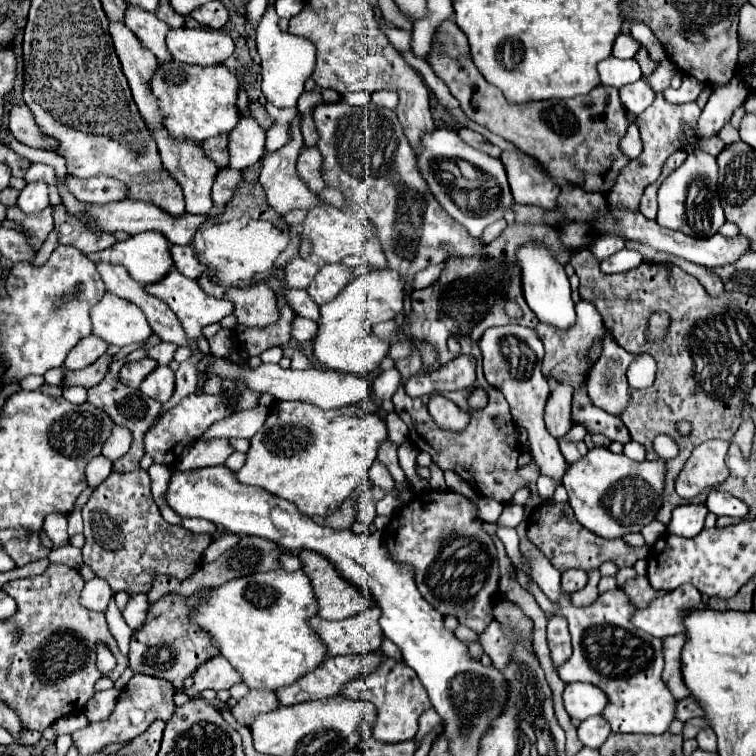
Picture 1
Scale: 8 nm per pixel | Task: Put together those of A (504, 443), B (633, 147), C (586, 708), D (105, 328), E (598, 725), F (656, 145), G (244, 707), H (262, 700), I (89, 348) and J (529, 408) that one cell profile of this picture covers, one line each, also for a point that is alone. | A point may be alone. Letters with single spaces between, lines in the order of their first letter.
A
B
C
D
E
F
G H
I
J

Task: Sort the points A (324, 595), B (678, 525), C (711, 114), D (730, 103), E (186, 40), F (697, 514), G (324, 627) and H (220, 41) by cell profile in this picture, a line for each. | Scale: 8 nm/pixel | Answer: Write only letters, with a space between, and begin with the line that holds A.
A
B F
C D
E H
G

